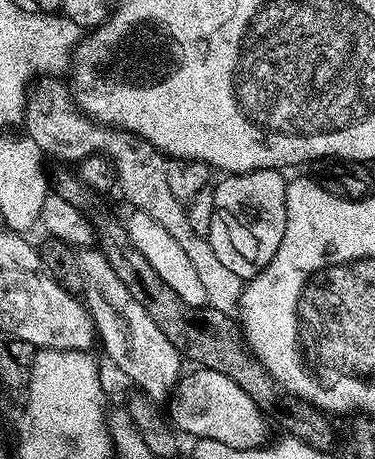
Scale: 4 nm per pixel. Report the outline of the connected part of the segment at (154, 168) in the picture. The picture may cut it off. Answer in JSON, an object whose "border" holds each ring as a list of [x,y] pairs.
{"border":[[[43,79],[38,82],[40,85],[35,83],[30,86],[29,92],[26,94],[26,109],[21,124],[26,136],[31,137],[33,143],[37,143],[39,150],[48,158],[57,157],[61,161],[72,161],[72,163],[84,161],[86,157],[108,158],[111,166],[115,168],[118,192],[123,192],[124,199],[132,205],[130,208],[149,215],[149,219],[154,219],[156,223],[161,223],[161,227],[165,227],[165,231],[169,231],[169,235],[173,235],[174,241],[181,246],[181,251],[185,251],[185,255],[193,262],[193,268],[197,270],[197,275],[201,279],[201,287],[205,287],[206,304],[222,313],[234,314],[239,304],[239,298],[243,296],[244,278],[233,275],[233,271],[229,271],[229,267],[225,267],[225,263],[221,263],[221,259],[217,259],[211,242],[206,237],[197,235],[190,227],[184,202],[179,201],[169,188],[168,158],[145,139],[141,139],[133,133],[127,133],[123,129],[100,125],[99,122],[84,115],[75,103],[72,90],[68,86],[66,89],[61,82],[63,81],[59,79]]]}

